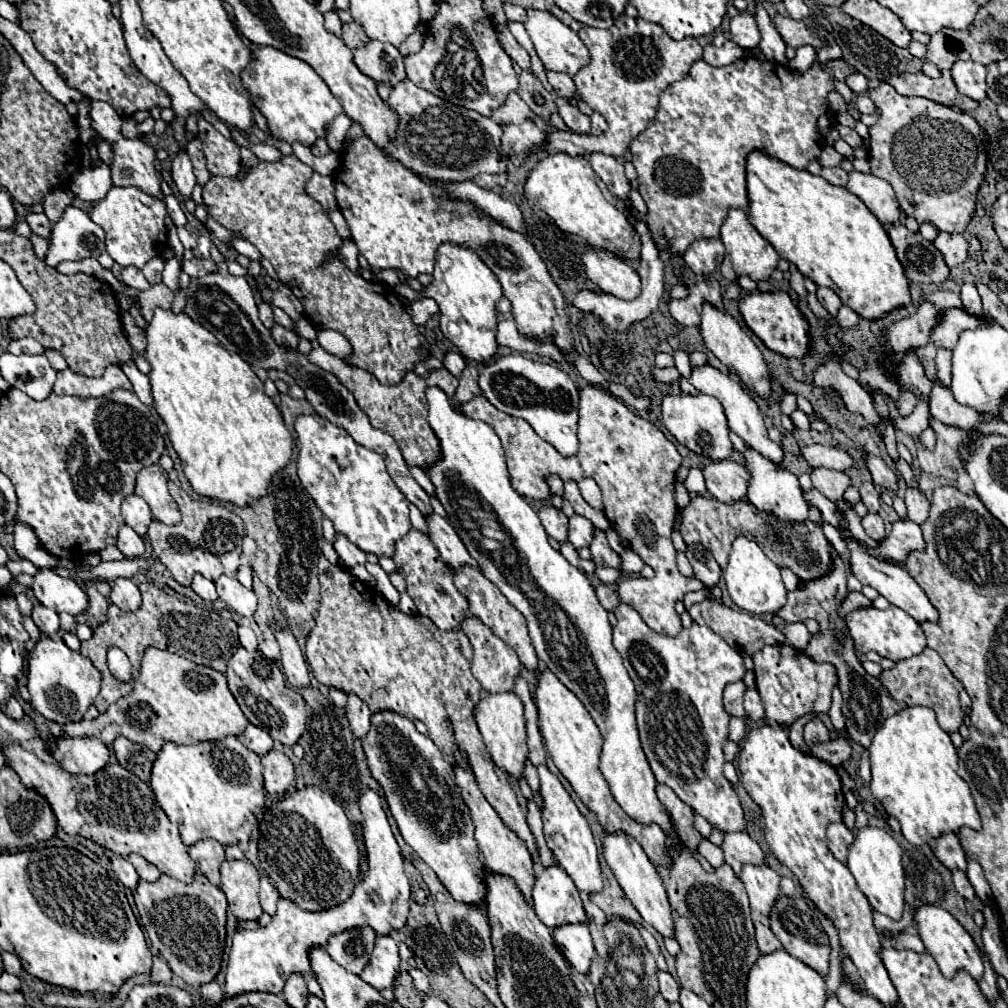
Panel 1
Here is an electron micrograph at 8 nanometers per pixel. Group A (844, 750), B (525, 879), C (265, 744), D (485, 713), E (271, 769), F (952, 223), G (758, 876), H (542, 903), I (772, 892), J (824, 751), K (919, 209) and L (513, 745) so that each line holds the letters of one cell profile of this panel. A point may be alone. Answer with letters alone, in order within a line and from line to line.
A J
B
C
D L
E
F K
G I
H

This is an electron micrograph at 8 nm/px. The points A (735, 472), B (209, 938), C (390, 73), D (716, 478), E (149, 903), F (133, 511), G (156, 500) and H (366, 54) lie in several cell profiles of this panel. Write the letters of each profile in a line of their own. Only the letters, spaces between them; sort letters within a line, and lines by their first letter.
A D
B E
C H
F
G

